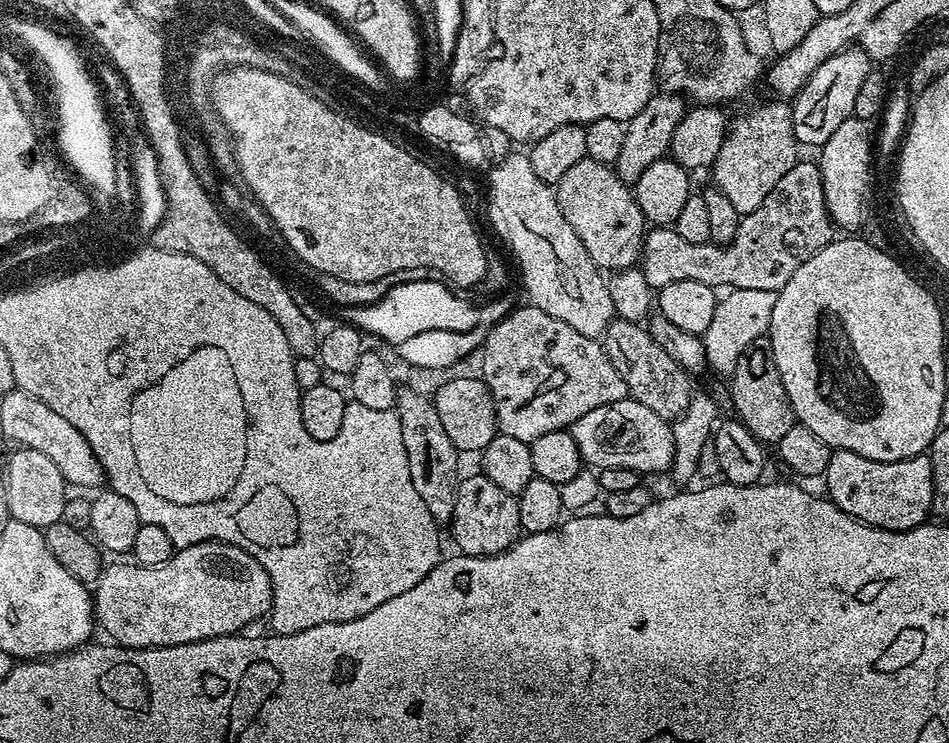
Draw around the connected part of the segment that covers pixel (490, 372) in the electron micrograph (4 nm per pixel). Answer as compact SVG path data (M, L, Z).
M535 306L527 307L513 307L507 316L491 325L482 347L484 357L480 360L479 375L494 398L497 429L503 435L531 445L533 440L542 438L542 434L571 429L582 414L590 414L590 410L598 410L598 406L610 402L629 399L629 394L626 382L622 382L622 374L614 370L614 362L610 362L599 339L578 334L578 330L566 326L566 322L550 318L550 314Z

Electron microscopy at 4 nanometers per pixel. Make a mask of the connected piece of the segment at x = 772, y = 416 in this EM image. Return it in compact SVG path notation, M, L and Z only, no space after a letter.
M762 335L742 354L736 363L736 369L730 374L732 380L732 404L736 407L735 415L740 423L745 424L754 434L754 438L765 446L779 445L780 439L790 431L790 426L797 423L792 413L790 398L786 394L786 386L782 386L782 378L778 374L778 366L774 362L772 341Z

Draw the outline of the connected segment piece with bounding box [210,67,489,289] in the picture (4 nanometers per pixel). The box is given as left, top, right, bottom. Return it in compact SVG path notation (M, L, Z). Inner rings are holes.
M230 67L216 73L215 79L211 82L210 91L212 110L220 116L221 122L227 128L227 134L232 139L231 147L239 168L239 179L247 188L251 198L259 203L266 215L271 218L279 239L283 242L285 240L289 250L302 263L309 264L313 268L313 273L336 275L346 282L374 282L375 279L383 278L386 274L392 274L398 270L414 270L415 267L422 267L429 273L439 274L449 285L457 289L475 289L486 274L489 253L480 245L480 236L476 233L471 218L468 217L468 208L464 205L459 190L452 184L445 184L443 175L433 175L431 163L427 168L421 167L419 155L413 155L408 148L402 152L397 151L396 147L392 147L392 144L384 141L380 136L371 136L368 132L360 132L360 128L352 128L348 120L340 120L340 116L332 116L332 112L324 112L324 108L320 108L316 100L308 100L308 96L304 96L304 91L300 92L302 86L292 88L296 80L290 84L284 84L286 79L278 74L267 73L266 70Z

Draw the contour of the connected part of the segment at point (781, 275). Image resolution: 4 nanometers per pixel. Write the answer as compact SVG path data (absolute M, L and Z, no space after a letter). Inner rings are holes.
M800 158L782 174L758 210L741 215L738 234L731 242L726 245L686 242L675 227L652 226L647 229L638 267L652 290L670 286L670 282L706 282L706 286L717 290L741 288L777 293L794 278L794 270L802 262L818 254L833 239L834 225L822 194L819 163L811 164Z

